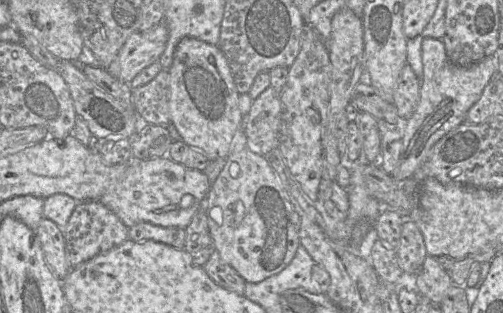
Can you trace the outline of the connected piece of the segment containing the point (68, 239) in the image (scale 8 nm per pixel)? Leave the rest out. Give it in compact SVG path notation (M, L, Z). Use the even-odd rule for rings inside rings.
M97 200L78 202L67 225L61 228L66 246L66 257L72 267L105 254L129 239L128 227L109 208Z

